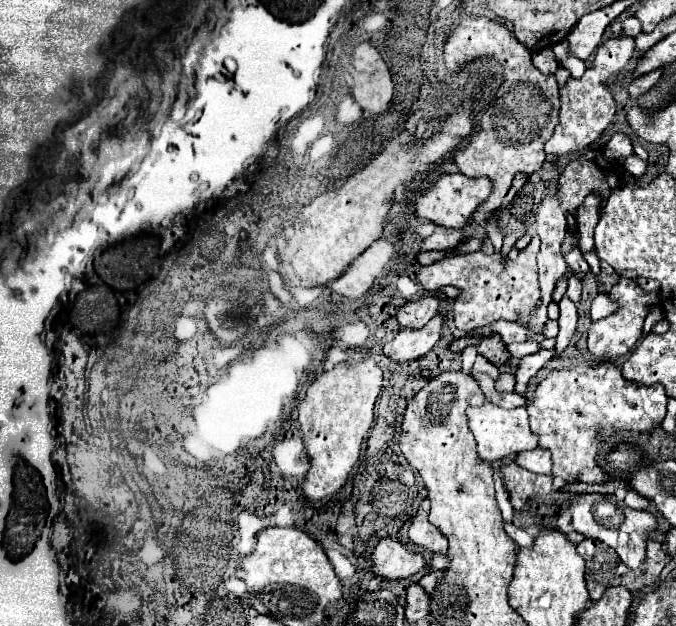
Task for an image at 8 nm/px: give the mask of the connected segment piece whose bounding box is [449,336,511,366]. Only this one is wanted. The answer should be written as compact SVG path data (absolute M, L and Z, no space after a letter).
M465 336L465 338L453 340L449 350L457 352L457 350L467 348L467 346L475 346L477 352L481 356L485 356L489 362L493 362L495 366L503 366L511 358L499 336L491 336L491 338L483 338L483 336L481 338L471 338L471 336Z

